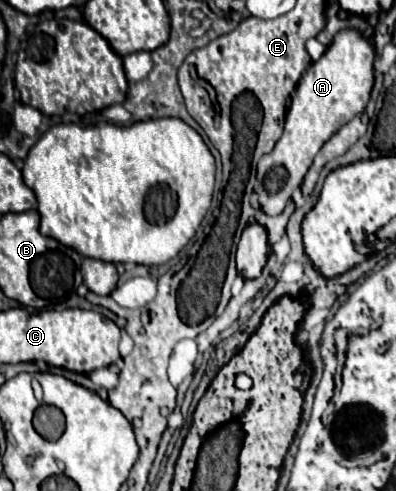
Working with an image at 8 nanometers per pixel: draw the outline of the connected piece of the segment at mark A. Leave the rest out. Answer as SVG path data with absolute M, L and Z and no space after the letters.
M345 28L339 34L335 34L325 54L319 60L315 60L301 76L287 112L285 132L275 144L273 152L265 154L257 166L257 192L261 196L259 202L269 216L283 212L283 208L291 200L291 192L303 182L303 176L313 164L313 158L319 152L319 148L343 124L347 124L353 116L365 110L373 88L373 58L373 44L367 38L363 38L359 30Z

